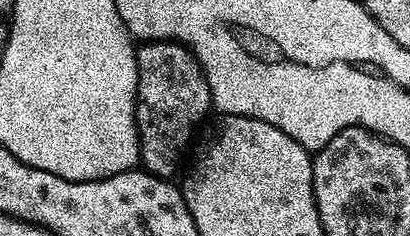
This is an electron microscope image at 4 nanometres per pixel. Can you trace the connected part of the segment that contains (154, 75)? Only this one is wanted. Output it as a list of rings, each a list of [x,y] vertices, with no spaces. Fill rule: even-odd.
[[[169,39],[146,41],[141,44],[138,56],[138,106],[134,109],[134,116],[138,122],[138,150],[140,163],[151,175],[160,179],[170,179],[173,171],[178,167],[178,158],[182,155],[186,139],[190,130],[212,111],[210,101],[210,86],[206,74],[198,63],[194,52],[184,43],[177,43]]]

